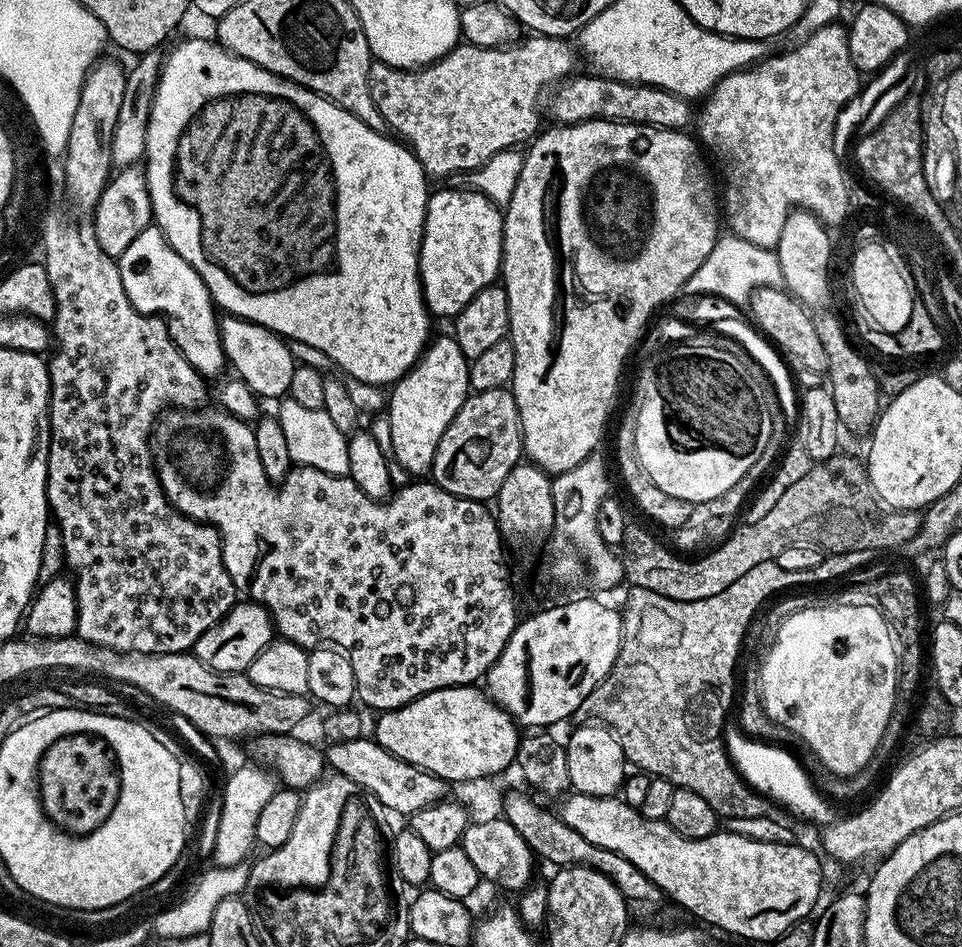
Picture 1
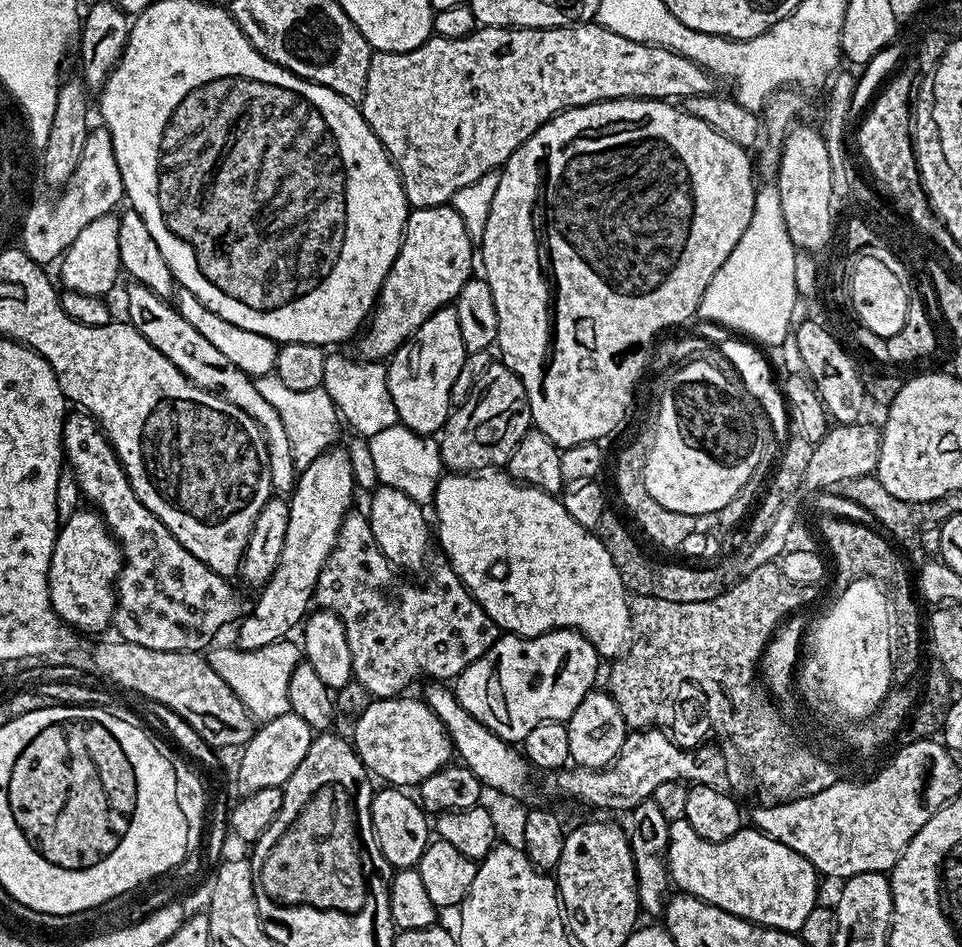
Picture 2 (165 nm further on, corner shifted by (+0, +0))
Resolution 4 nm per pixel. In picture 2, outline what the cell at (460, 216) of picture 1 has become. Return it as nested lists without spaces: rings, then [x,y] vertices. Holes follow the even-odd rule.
[[[439,204],[433,208],[412,208],[396,261],[386,274],[376,307],[359,337],[360,356],[365,361],[387,361],[430,314],[449,307],[473,275],[472,256],[474,260],[474,241],[466,230],[466,222],[452,207]]]

